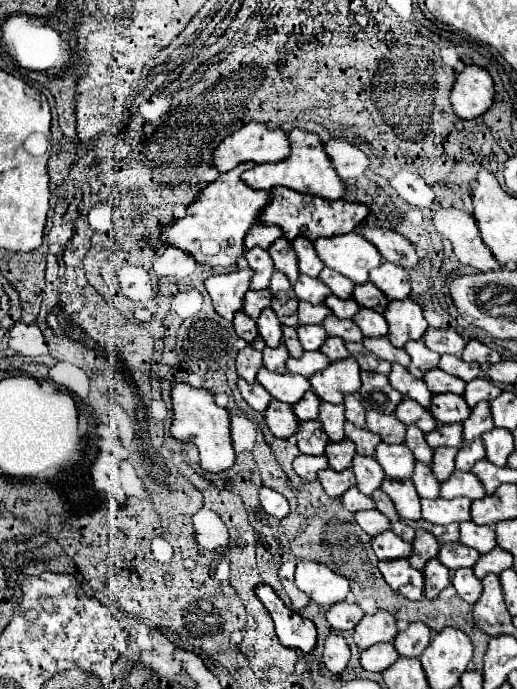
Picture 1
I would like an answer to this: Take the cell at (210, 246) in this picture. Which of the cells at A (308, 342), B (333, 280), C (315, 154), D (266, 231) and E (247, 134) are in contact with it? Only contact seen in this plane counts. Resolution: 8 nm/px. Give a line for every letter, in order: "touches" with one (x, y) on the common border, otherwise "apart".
A: apart
B: apart
C: touches (248, 184)
D: touches (246, 234)
E: touches (238, 164)

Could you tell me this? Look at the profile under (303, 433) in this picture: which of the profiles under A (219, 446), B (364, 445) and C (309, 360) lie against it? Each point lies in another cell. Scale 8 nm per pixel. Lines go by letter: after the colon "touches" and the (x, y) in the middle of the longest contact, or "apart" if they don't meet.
A: apart
B: apart
C: apart

